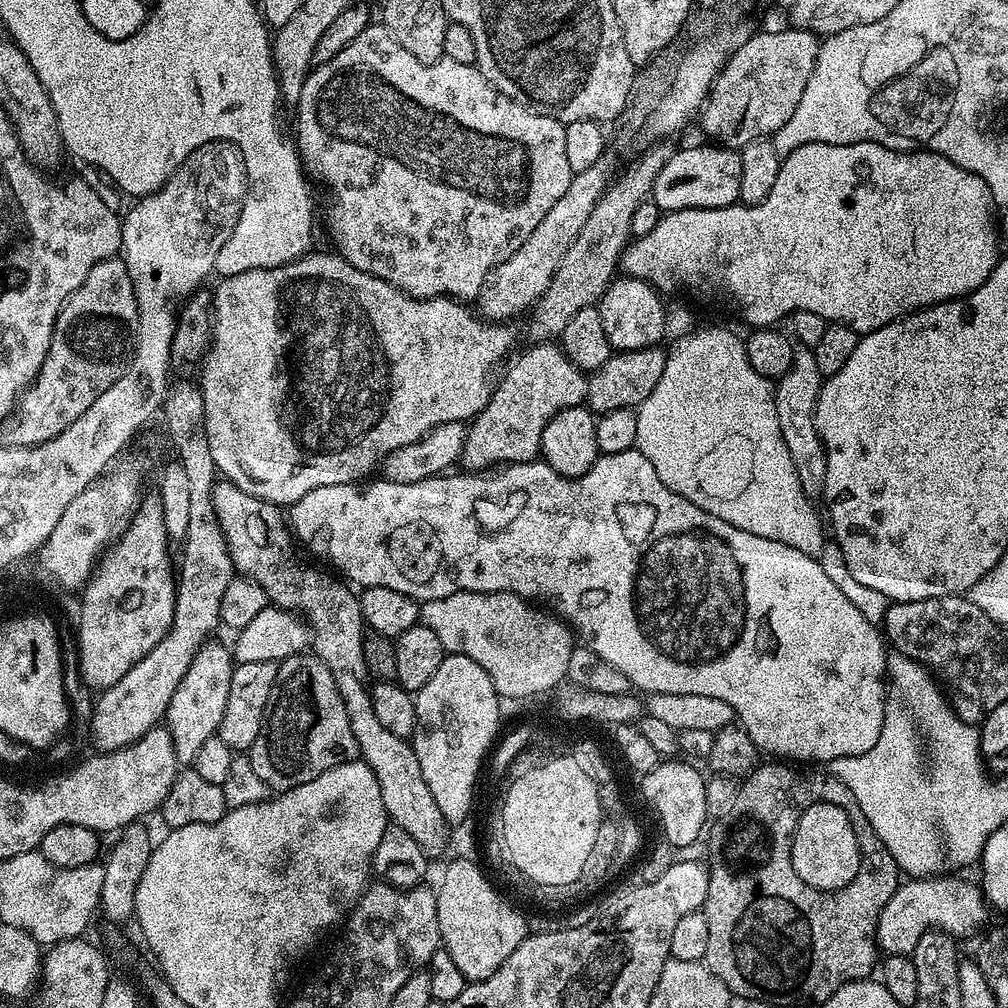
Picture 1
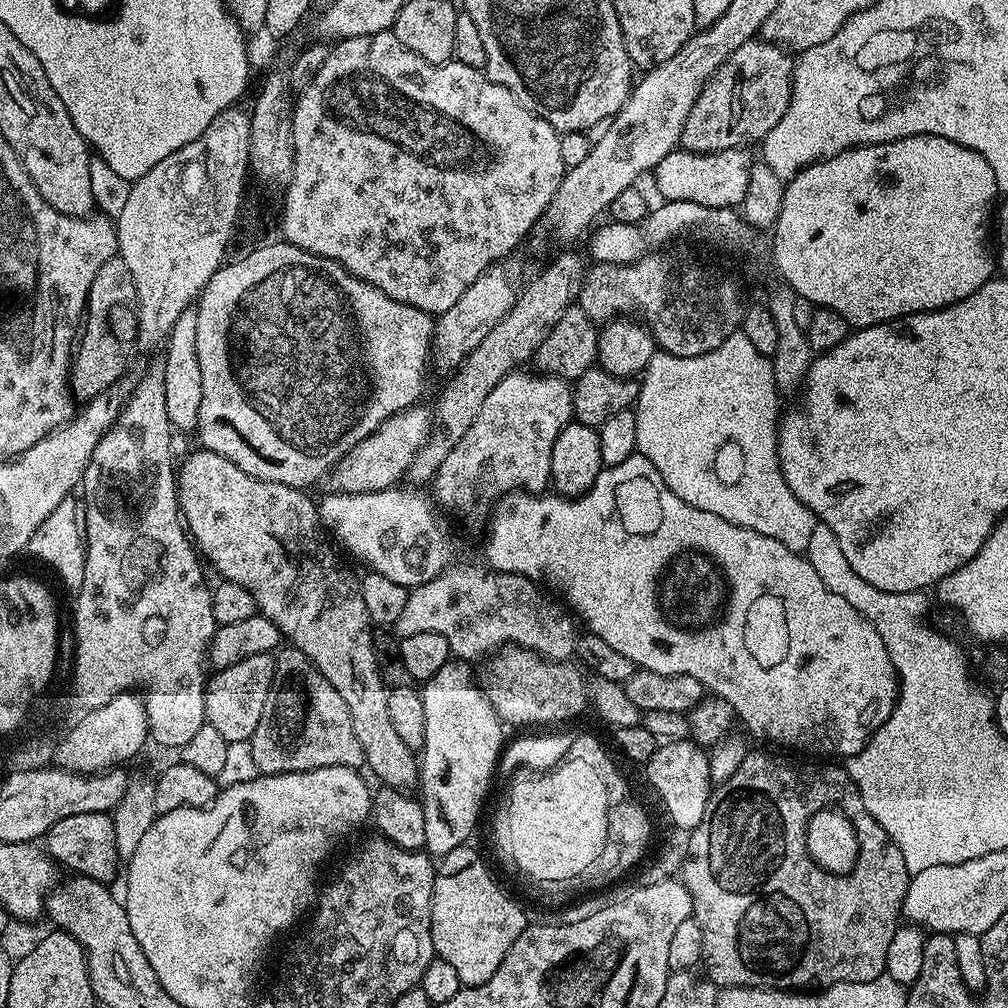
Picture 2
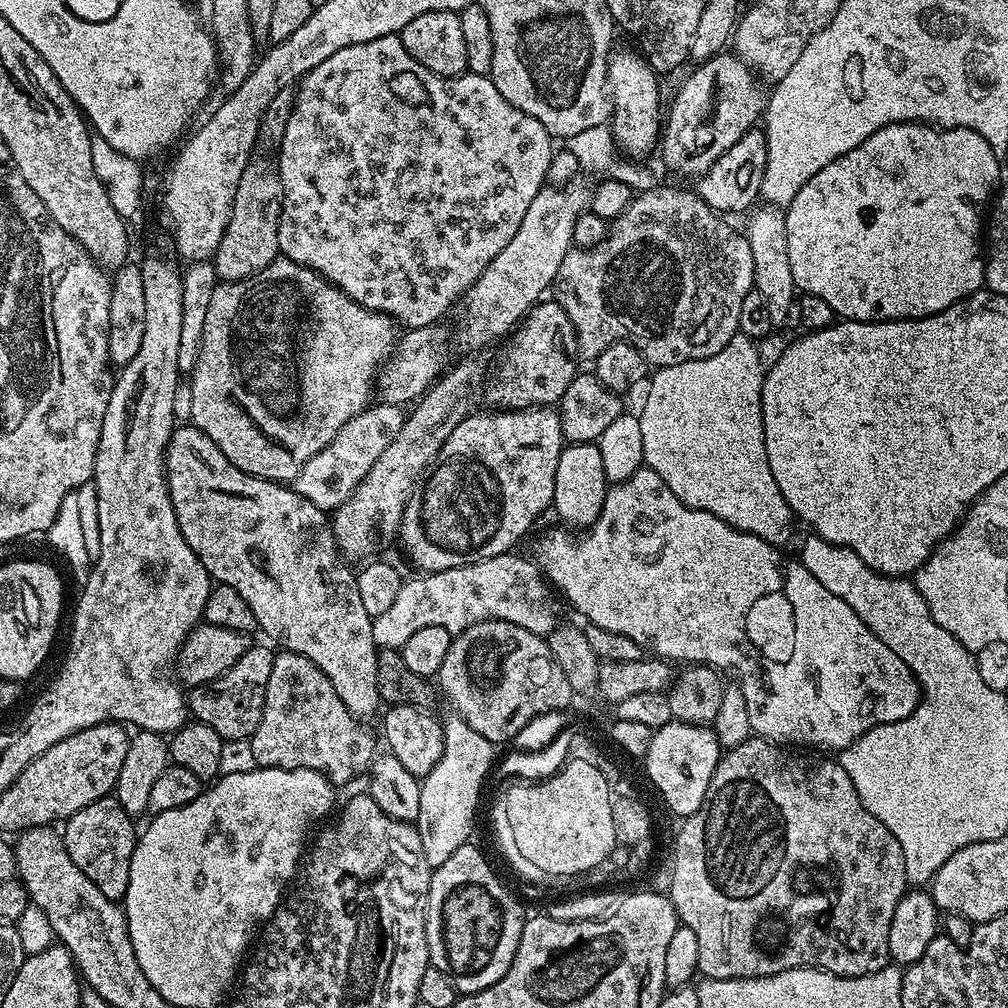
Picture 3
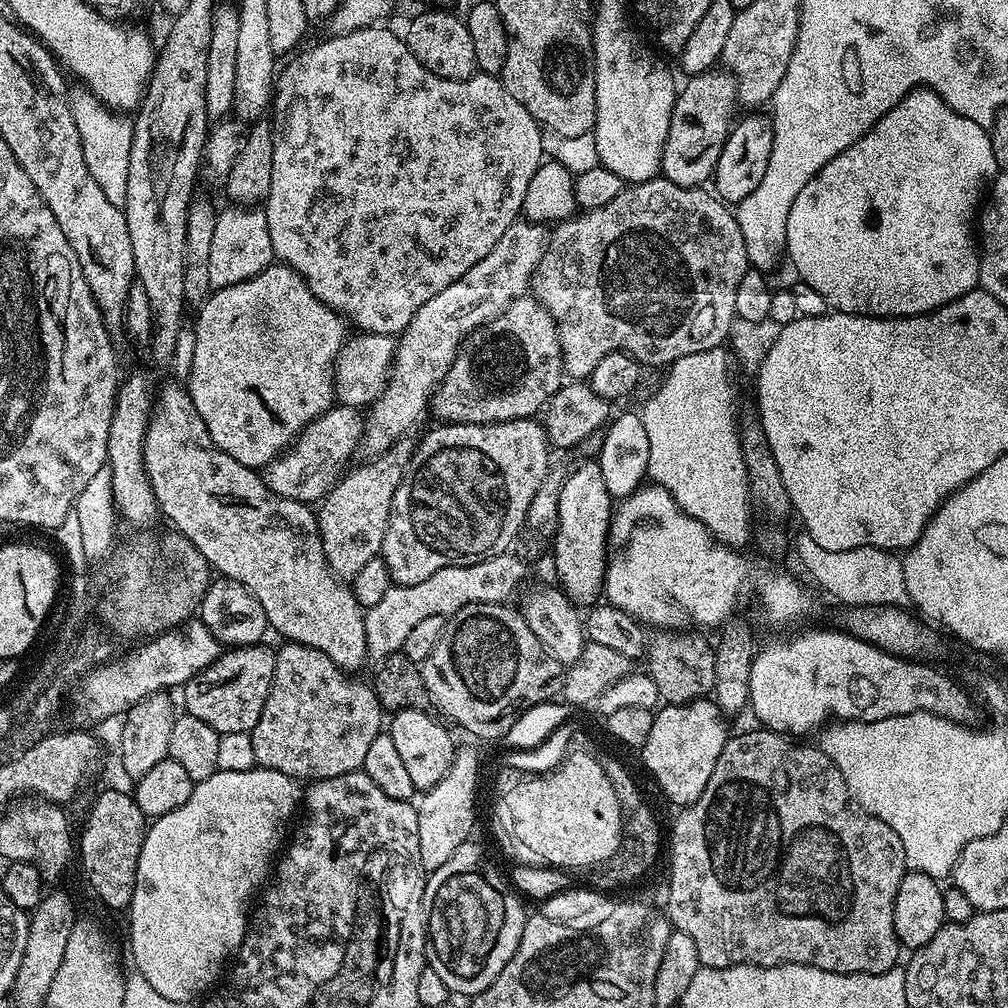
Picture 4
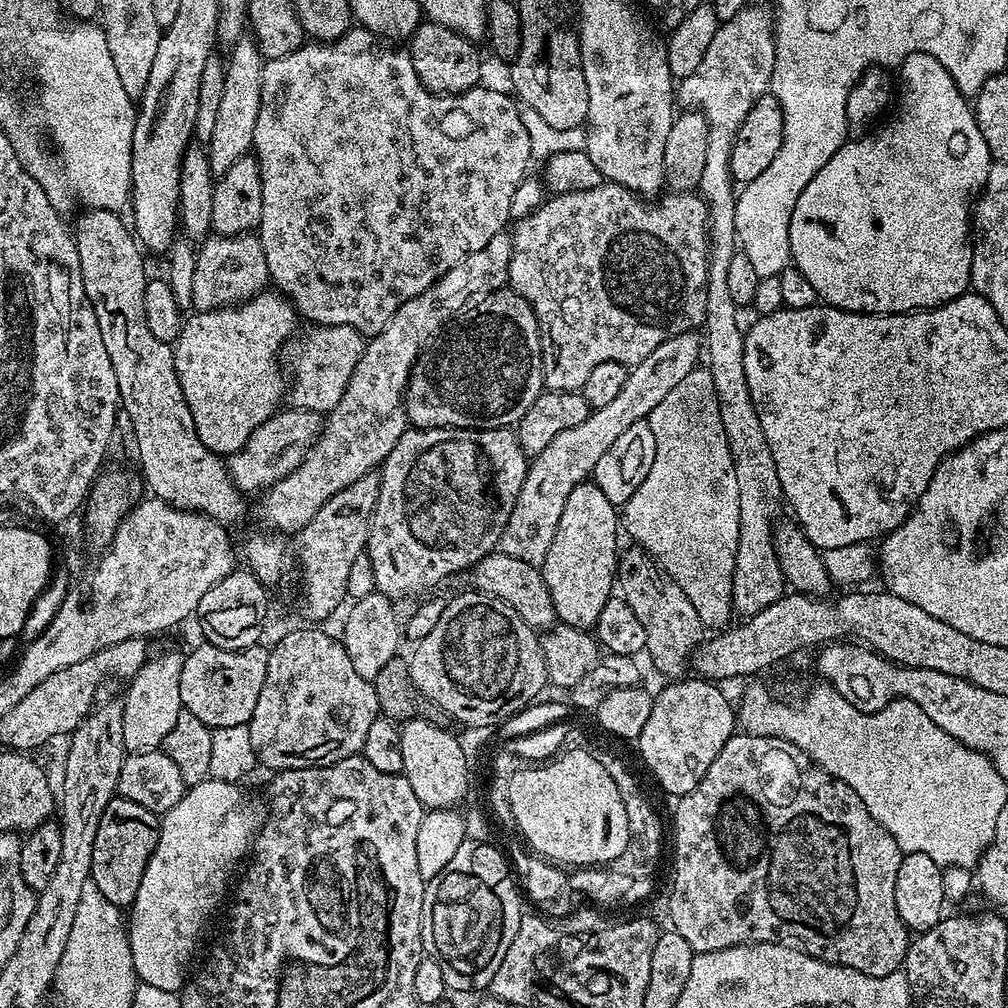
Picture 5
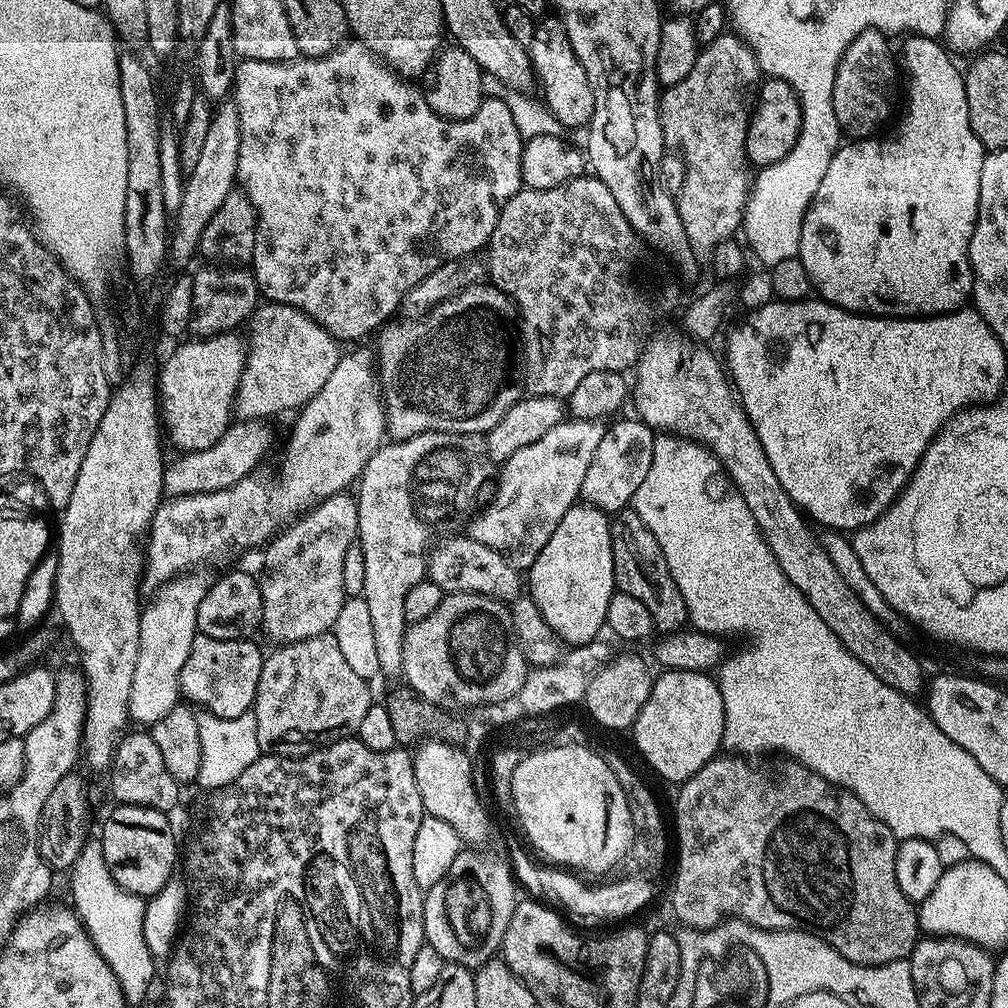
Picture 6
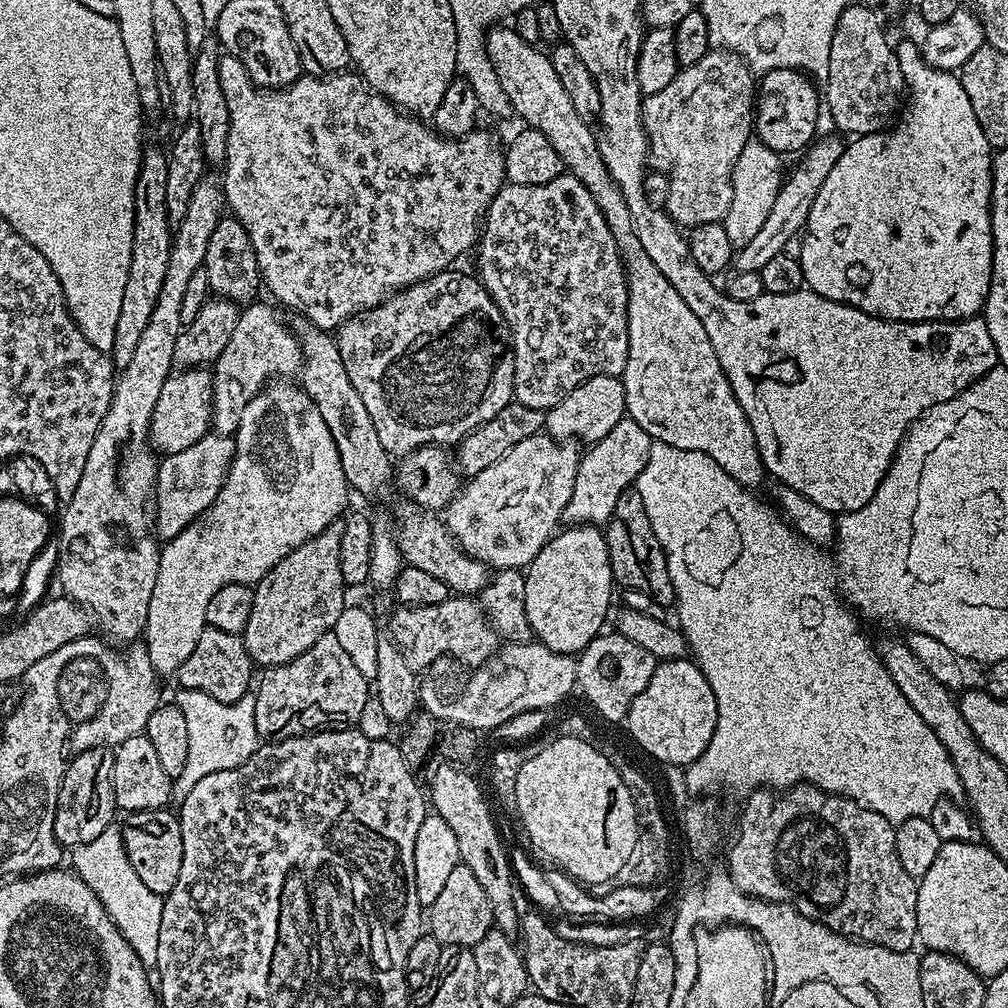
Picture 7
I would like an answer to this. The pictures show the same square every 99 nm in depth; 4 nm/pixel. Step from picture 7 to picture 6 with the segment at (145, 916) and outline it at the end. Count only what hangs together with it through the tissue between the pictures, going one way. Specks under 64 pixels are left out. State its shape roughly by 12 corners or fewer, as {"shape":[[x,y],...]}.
{"shape":[[96,842],[72,864],[71,907],[125,1000],[142,1003],[157,957],[145,897],[114,882]]}

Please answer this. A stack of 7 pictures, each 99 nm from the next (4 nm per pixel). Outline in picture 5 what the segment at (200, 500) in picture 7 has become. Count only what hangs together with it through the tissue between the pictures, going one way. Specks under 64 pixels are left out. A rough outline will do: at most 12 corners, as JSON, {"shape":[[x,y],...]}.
{"shape":[[276,411],[227,457],[241,493],[281,480],[321,428],[319,412]]}

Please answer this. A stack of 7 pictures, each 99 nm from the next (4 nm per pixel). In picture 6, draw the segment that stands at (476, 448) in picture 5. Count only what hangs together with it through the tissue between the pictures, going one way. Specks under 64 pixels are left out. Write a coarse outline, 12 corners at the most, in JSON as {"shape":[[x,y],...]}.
{"shape":[[485,437],[385,442],[354,492],[381,677],[432,535],[489,499]]}

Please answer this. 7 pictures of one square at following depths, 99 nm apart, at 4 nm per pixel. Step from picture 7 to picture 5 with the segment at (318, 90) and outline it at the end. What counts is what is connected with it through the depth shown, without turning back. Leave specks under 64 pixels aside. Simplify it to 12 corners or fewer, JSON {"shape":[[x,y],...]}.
{"shape":[[353,26],[262,70],[269,281],[377,336],[534,160]]}

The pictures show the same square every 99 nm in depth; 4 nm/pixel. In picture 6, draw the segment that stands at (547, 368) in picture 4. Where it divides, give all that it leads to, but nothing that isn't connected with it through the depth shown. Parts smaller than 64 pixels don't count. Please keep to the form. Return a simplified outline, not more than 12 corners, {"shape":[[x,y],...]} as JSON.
{"shape":[[488,282],[379,329],[392,440],[487,434],[526,394]]}

